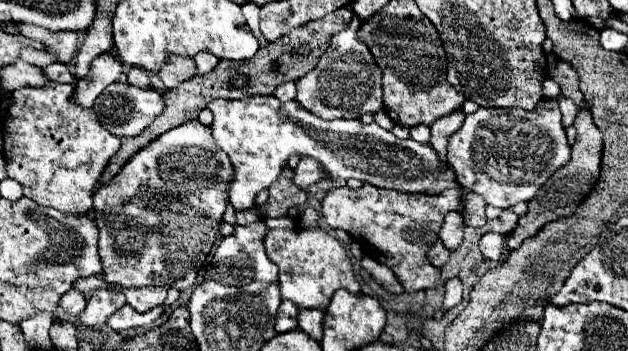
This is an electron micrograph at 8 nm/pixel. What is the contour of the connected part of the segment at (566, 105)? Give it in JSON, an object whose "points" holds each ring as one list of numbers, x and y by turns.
{"points":[[561,97,561,99,559,99,559,109,561,109,561,115,563,115,563,127,565,127,565,129,571,127,579,109,577,109,575,103,573,103,571,99,567,99,567,97]]}

